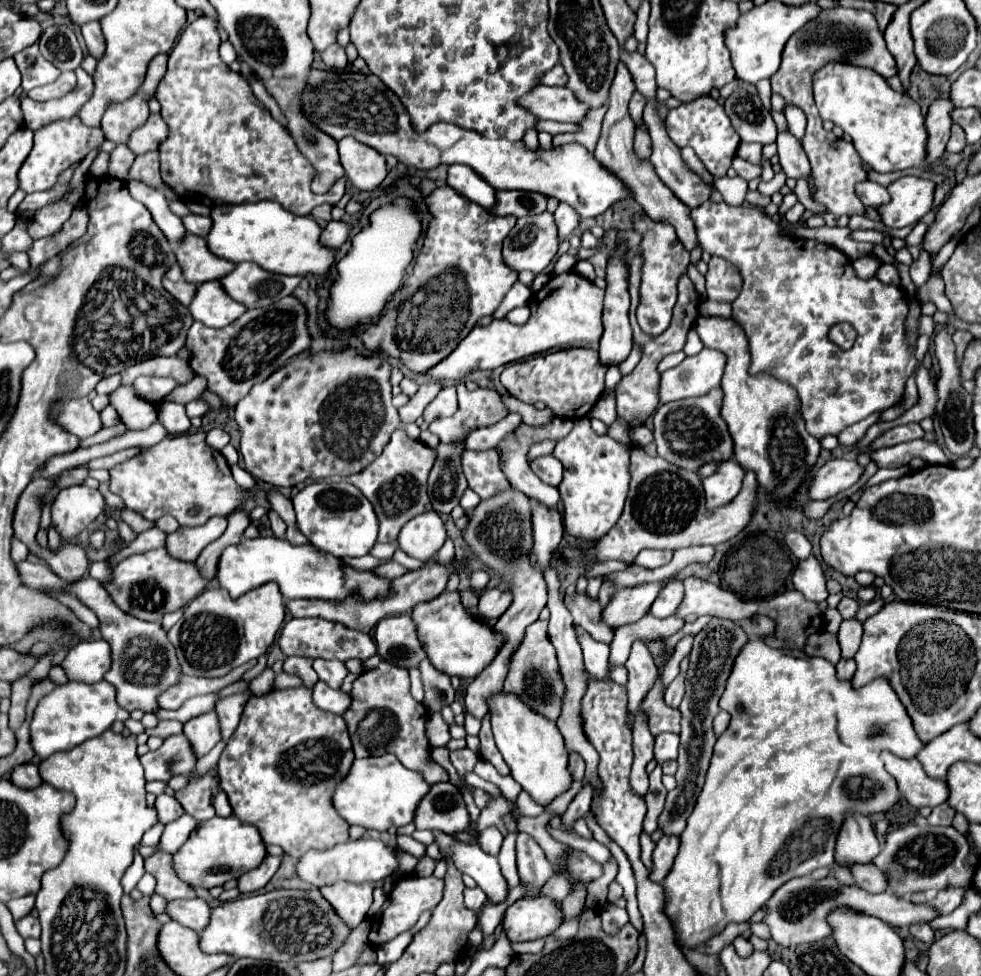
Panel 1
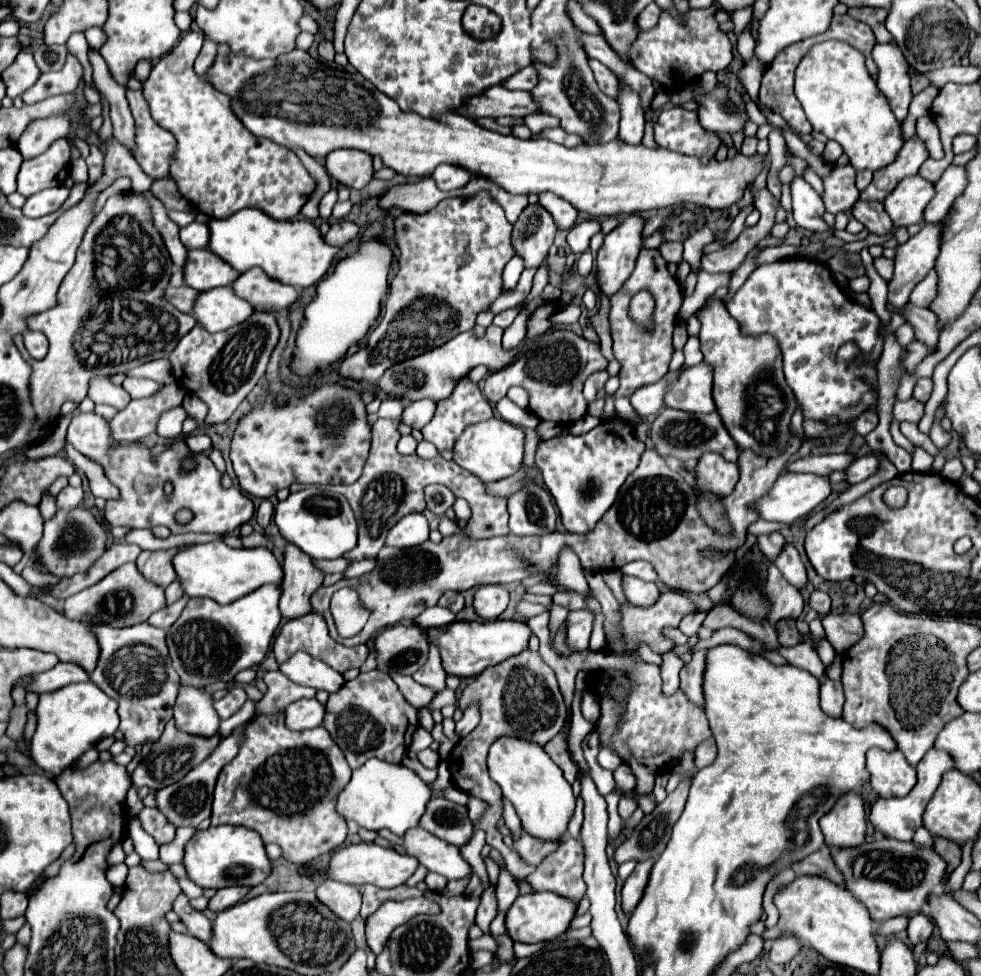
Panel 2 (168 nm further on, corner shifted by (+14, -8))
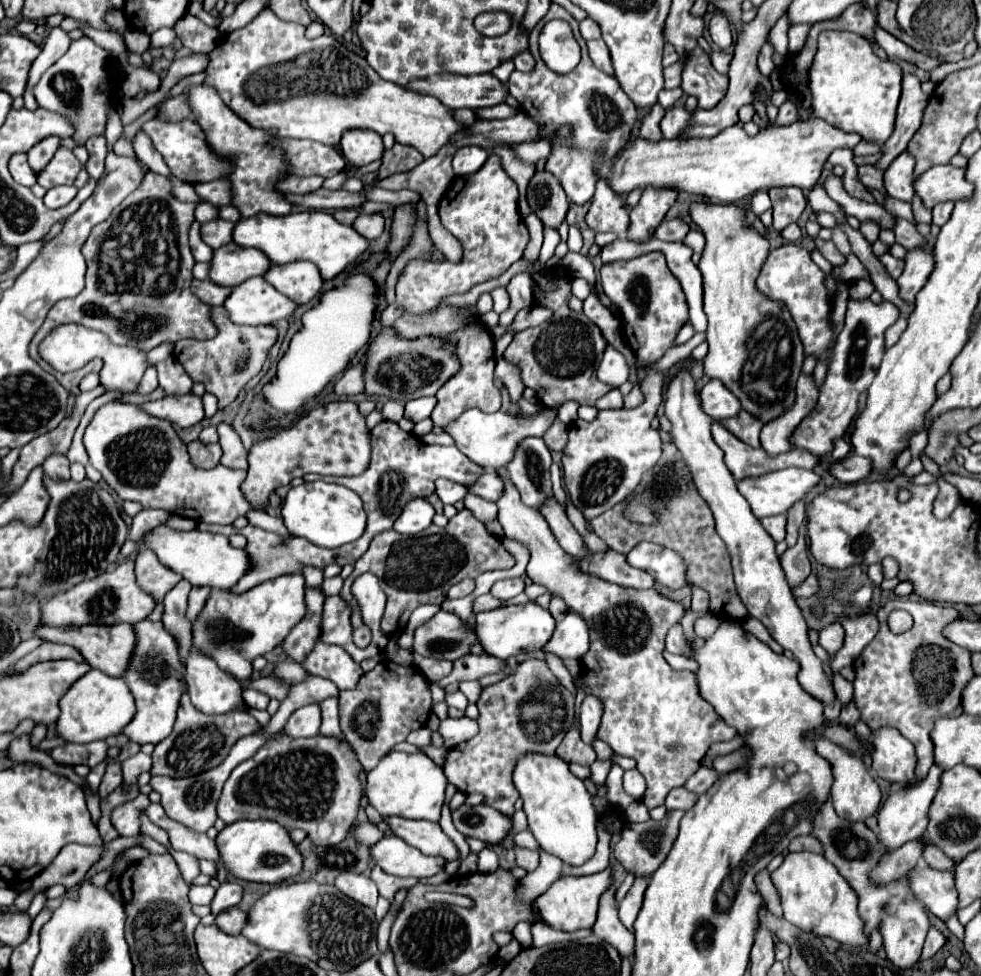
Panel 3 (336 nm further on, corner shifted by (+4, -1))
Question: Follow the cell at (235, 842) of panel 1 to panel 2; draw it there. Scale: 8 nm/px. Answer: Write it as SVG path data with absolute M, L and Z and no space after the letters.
M211 826L205 832L197 832L185 848L183 864L195 884L215 890L225 886L257 886L269 876L271 868L261 836L241 826Z

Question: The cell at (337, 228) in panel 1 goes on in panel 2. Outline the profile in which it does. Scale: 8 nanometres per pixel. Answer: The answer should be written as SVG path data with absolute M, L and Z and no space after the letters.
M341 220L341 222L335 222L331 226L331 230L327 232L325 240L331 244L331 246L343 246L347 242L351 242L355 236L359 234L359 226L349 222L349 220Z

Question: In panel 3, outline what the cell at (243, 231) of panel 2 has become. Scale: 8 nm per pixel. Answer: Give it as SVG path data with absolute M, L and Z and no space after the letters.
M299 211L285 217L257 213L247 219L239 219L233 229L233 241L241 247L253 247L263 251L271 263L311 261L321 271L323 279L333 279L347 265L351 265L367 249L367 239L361 237L353 227L337 223L327 211Z

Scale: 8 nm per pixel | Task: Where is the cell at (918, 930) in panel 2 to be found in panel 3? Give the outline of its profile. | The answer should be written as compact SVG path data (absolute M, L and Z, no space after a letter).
M929 927L929 933L927 933L927 939L925 939L925 947L923 947L923 957L921 959L929 959L933 957L945 943L945 937L939 929L935 927Z

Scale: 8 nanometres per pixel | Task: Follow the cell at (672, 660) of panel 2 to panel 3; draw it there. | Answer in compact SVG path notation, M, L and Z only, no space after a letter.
M675 625L669 629L669 635L667 635L667 651L669 653L679 653L679 655L687 655L689 653L689 645L685 641L685 635L681 631L681 625Z

